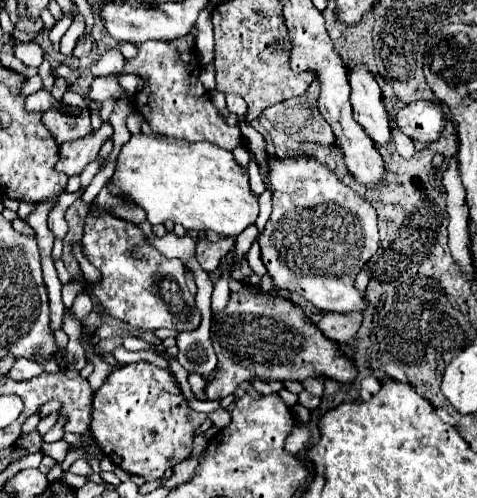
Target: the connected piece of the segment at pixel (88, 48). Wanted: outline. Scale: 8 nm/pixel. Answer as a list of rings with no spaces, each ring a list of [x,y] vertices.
[[[82,36],[82,38],[78,40],[76,48],[74,48],[74,56],[76,56],[76,58],[84,58],[84,56],[90,56],[90,54],[92,54],[92,40],[86,38],[86,36]]]

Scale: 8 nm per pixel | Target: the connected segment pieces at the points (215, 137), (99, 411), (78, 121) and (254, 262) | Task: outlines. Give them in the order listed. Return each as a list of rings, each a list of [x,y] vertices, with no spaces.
[[[184,36],[180,40],[172,40],[172,42],[144,42],[138,44],[138,54],[126,62],[124,72],[128,74],[138,74],[142,76],[142,80],[146,82],[142,92],[136,94],[136,108],[138,112],[144,116],[144,120],[150,124],[150,128],[158,134],[164,136],[172,136],[176,140],[186,140],[186,142],[212,142],[224,150],[234,150],[236,144],[244,142],[240,128],[238,126],[228,126],[222,116],[216,112],[216,108],[210,102],[208,92],[204,90],[204,86],[198,80],[198,70],[200,70],[200,60],[196,54],[196,48],[192,44],[190,36]]]
[[[150,362],[126,364],[114,370],[94,392],[92,406],[92,436],[100,450],[118,468],[138,474],[146,482],[154,482],[192,454],[194,432],[208,418],[188,406],[168,370]]]
[[[48,108],[42,114],[42,122],[52,132],[52,136],[56,138],[58,144],[62,144],[66,140],[76,140],[92,130],[88,110],[84,110],[78,116],[70,116],[70,114],[64,114],[56,108]]]
[[[256,240],[256,242],[252,244],[252,248],[248,250],[246,260],[248,260],[250,268],[252,268],[256,274],[260,274],[260,276],[264,276],[264,274],[266,274],[266,266],[264,266],[262,256],[260,256],[260,244],[258,244],[258,240]]]

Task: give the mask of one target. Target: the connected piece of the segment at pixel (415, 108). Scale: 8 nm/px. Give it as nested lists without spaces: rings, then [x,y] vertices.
[[[416,100],[398,112],[396,126],[412,140],[430,144],[440,138],[446,126],[446,116],[438,104],[430,100]]]

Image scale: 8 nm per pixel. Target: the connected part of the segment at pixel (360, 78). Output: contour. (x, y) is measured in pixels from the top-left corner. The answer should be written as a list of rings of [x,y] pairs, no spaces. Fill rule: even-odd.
[[[356,66],[348,74],[348,82],[352,88],[350,102],[356,122],[376,146],[388,146],[392,140],[392,122],[382,104],[382,90],[374,80],[374,74],[366,66]]]

